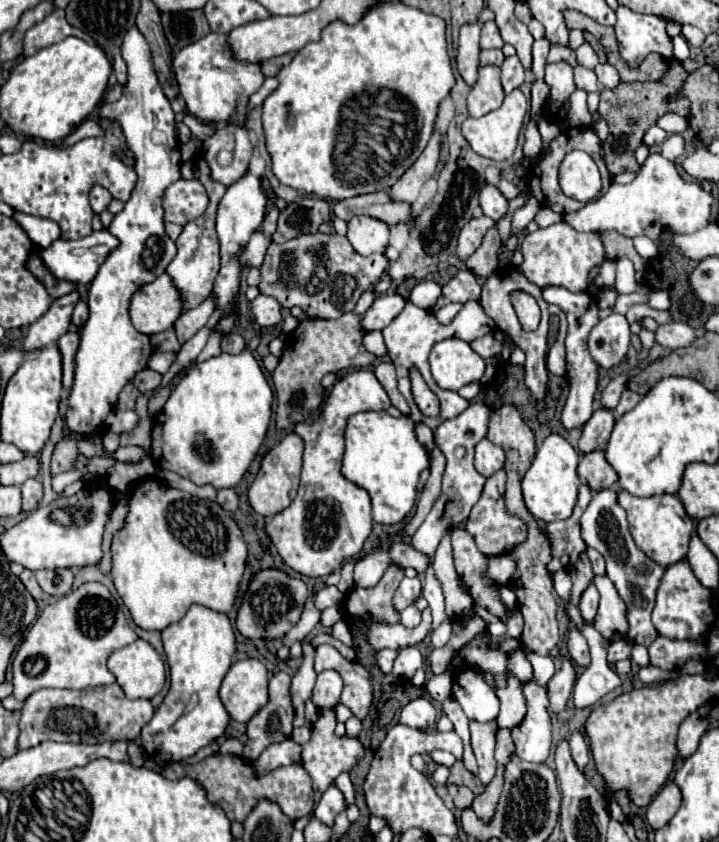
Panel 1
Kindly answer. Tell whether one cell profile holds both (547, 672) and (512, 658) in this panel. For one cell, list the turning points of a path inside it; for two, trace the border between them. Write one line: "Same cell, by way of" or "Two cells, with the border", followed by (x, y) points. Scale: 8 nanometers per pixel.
Two cells, with the border (520, 648), (520, 650), (523, 651), (523, 653), (525, 654), (525, 657), (529, 660), (529, 663), (531, 663), (532, 665), (532, 680)

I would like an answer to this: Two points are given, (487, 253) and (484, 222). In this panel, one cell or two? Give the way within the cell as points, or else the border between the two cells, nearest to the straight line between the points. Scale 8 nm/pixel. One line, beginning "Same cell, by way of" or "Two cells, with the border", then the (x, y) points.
Two cells, with the border (465, 262), (481, 246), (484, 236), (486, 235), (486, 232), (491, 227), (495, 226)

